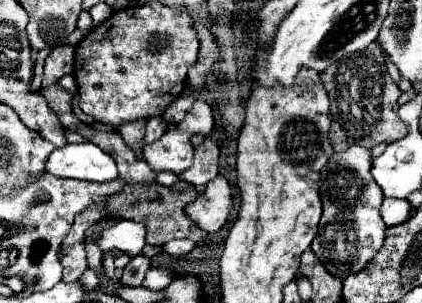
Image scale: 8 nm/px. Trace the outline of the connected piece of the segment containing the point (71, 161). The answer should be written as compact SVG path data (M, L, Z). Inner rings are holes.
M68 143L60 149L54 149L46 161L46 171L56 177L72 177L98 183L118 177L114 159L94 143Z

